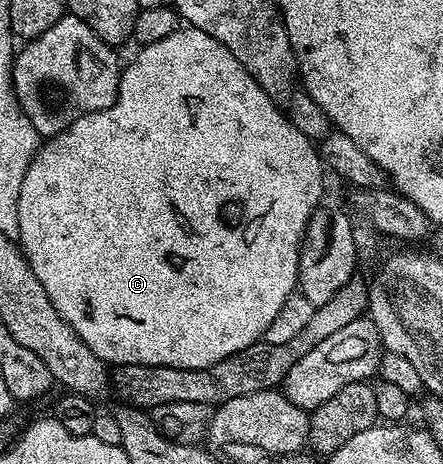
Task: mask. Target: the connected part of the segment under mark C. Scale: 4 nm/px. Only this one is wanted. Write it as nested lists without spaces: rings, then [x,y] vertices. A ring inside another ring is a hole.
[[[179,26],[172,34],[168,34],[168,38],[160,38],[160,42],[145,45],[141,51],[142,53],[139,54],[135,64],[125,65],[122,68],[122,81],[118,83],[118,97],[112,106],[82,116],[72,126],[68,126],[68,130],[64,130],[58,136],[49,137],[39,147],[37,154],[34,155],[28,166],[28,174],[24,174],[24,182],[20,184],[16,240],[23,253],[28,257],[30,268],[36,274],[36,278],[40,278],[40,286],[44,286],[44,294],[48,294],[50,304],[60,314],[60,318],[64,318],[64,322],[81,338],[84,346],[88,346],[88,350],[92,350],[92,354],[96,354],[96,358],[100,358],[108,366],[143,364],[144,366],[172,366],[173,368],[207,368],[248,346],[259,343],[265,337],[268,326],[272,326],[276,314],[280,314],[280,308],[284,306],[284,302],[288,302],[288,298],[295,295],[298,288],[300,245],[307,239],[310,222],[323,203],[322,172],[324,173],[324,165],[315,141],[311,140],[309,136],[300,134],[300,130],[296,130],[296,126],[292,126],[290,117],[286,115],[285,111],[274,105],[276,103],[275,97],[269,96],[260,86],[260,82],[256,82],[256,78],[252,78],[252,74],[248,74],[248,70],[244,70],[244,66],[240,66],[236,54],[232,54],[232,50],[228,50],[228,46],[224,46],[212,34],[199,28]]]

